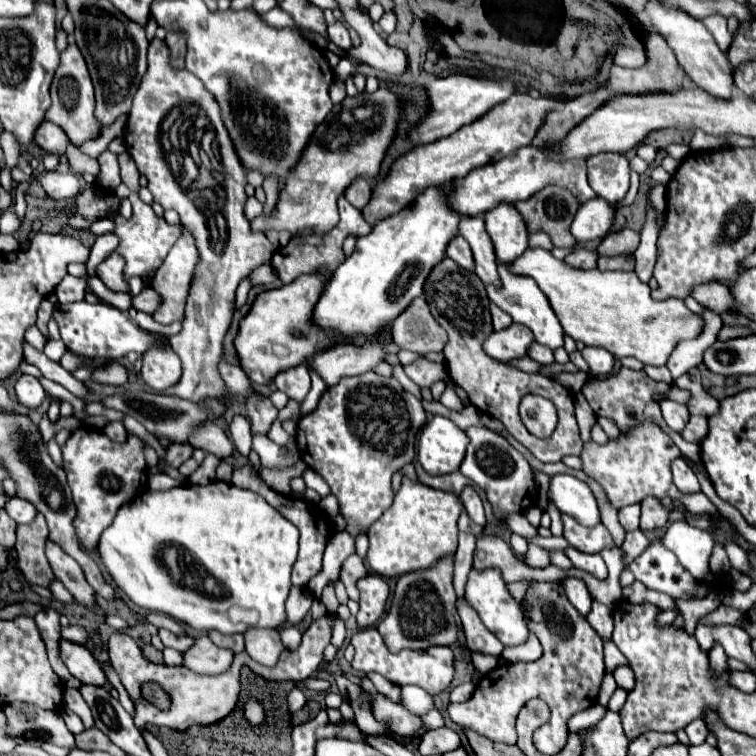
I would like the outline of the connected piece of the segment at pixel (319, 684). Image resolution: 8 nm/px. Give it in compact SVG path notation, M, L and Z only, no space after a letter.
M308 678L304 681L296 682L296 687L307 687L316 691L327 691L331 684L327 680Z

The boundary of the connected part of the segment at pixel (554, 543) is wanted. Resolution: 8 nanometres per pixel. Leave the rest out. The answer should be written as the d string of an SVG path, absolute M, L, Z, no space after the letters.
M535 537L533 543L539 543L541 547L549 549L549 551L565 551L569 547L565 537L547 537L547 539L545 537Z

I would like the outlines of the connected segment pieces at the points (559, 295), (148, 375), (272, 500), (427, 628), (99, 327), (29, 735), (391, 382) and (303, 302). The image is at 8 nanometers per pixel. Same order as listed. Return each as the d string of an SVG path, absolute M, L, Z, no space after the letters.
M527 249L525 255L521 255L519 259L515 259L511 263L511 271L519 273L519 275L529 275L537 281L539 289L547 295L547 299L567 335L583 341L585 345L605 347L615 357L631 355L645 365L659 367L669 361L669 355L673 353L673 349L677 347L679 341L695 339L705 327L703 317L689 311L683 299L679 299L679 297L669 297L669 299L661 299L661 301L653 299L649 285L639 281L639 277L633 271L599 271L599 269L579 271L579 269L573 269L573 267L565 265L563 261L555 259L545 249Z
M151 345L143 353L141 363L141 379L157 391L167 389L181 379L181 361L169 345Z
M245 465L243 469L235 469L233 473L233 481L231 483L237 483L239 487L243 489L249 489L253 493L259 493L271 507L275 507L285 519L289 519L299 531L301 531L301 539L299 539L299 555L297 555L297 561L293 565L293 575L291 575L291 583L297 585L297 587L307 587L309 579L315 577L319 571L321 571L321 559L323 559L323 549L325 545L329 543L331 539L331 525L329 523L329 517L325 517L325 513L315 505L315 503L307 503L305 499L295 499L295 497L289 497L289 495L281 495L273 489L269 489L257 475L253 475L251 467Z
M453 555L441 557L433 567L405 573L399 577L391 601L389 613L379 621L377 631L381 633L387 649L425 649L429 645L451 645L457 641L457 609L455 609L455 589L453 589Z
M77 301L77 303L55 305L53 319L59 325L61 339L63 339L65 347L69 351L73 351L77 355L85 355L85 357L105 357L111 361L119 361L129 351L143 353L151 343L167 343L167 339L161 335L141 331L119 309L115 309L107 303Z
M9 703L3 707L9 719L9 729L5 731L13 741L47 741L59 747L75 749L75 735L67 729L59 711L45 711L29 703Z
M373 371L363 375L341 377L337 385L329 387L323 393L317 409L299 419L295 437L299 455L309 469L317 471L327 481L331 493L339 499L339 511L347 523L345 531L351 537L365 533L383 515L383 511L391 507L395 497L391 487L391 477L397 469L413 461L415 439L425 421L427 415L419 399L407 393L395 377L381 377Z
M299 277L289 285L267 289L255 297L233 339L239 365L251 383L267 385L273 381L273 377L277 377L277 373L303 363L305 357L311 357L317 351L323 351L319 345L317 329L309 325L309 313L321 295L321 285L325 285L325 281L317 281L317 277Z

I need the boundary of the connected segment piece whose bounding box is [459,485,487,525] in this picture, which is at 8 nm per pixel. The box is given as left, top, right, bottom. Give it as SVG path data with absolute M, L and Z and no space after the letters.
M467 485L467 487L461 491L459 497L461 497L461 501L463 501L469 517L471 517L477 525L485 525L487 519L485 519L485 509L483 509L483 501L481 501L479 493L477 493L471 485Z

